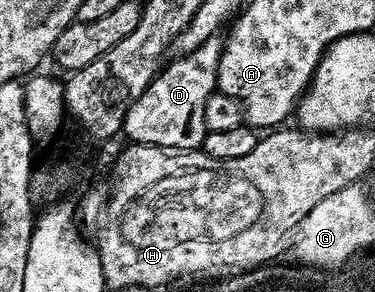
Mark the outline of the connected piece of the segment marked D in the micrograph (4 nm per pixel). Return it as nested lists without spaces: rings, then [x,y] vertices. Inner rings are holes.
[[[210,36],[191,52],[176,55],[176,60],[156,76],[155,81],[129,106],[123,119],[122,135],[132,144],[151,144],[168,150],[195,150],[207,137],[205,102],[217,90],[215,75],[223,53],[223,40]]]

